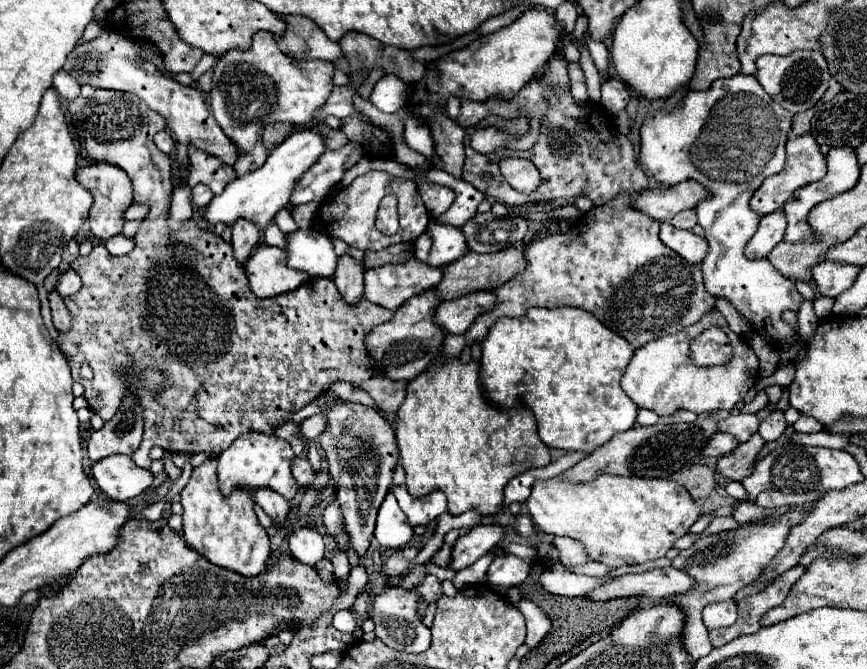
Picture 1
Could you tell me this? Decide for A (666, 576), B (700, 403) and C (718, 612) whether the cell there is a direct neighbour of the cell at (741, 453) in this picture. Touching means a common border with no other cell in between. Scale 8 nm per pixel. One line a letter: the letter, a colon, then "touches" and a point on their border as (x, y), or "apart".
A: apart
B: apart
C: apart

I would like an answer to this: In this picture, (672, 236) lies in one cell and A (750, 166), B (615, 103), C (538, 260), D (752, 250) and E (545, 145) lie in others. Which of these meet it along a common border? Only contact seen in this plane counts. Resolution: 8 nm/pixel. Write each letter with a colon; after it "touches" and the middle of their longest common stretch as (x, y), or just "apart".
A: touches (707, 249)
B: apart
C: touches (674, 250)
D: apart
E: apart

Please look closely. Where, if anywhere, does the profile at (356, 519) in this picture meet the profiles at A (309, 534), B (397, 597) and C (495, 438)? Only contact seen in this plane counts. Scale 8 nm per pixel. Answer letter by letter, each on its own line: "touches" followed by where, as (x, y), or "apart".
A: apart
B: apart
C: touches (396, 443)

